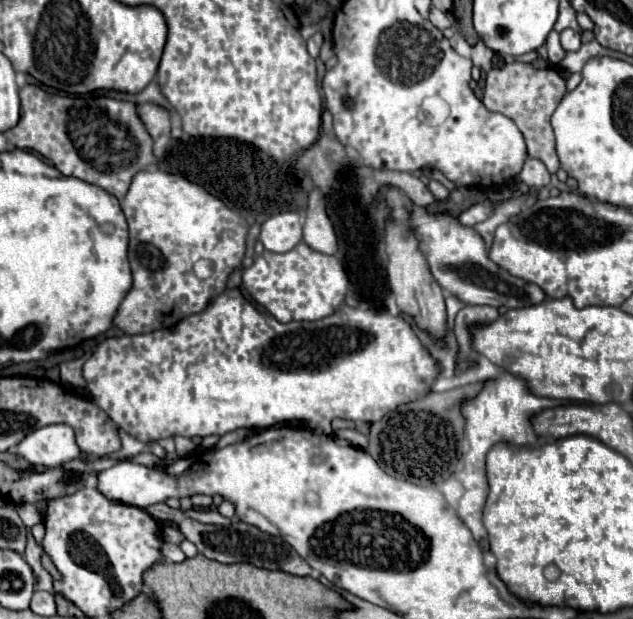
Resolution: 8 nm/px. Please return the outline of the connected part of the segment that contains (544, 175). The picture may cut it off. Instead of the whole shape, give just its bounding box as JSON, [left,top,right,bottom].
[518,158,550,188]

